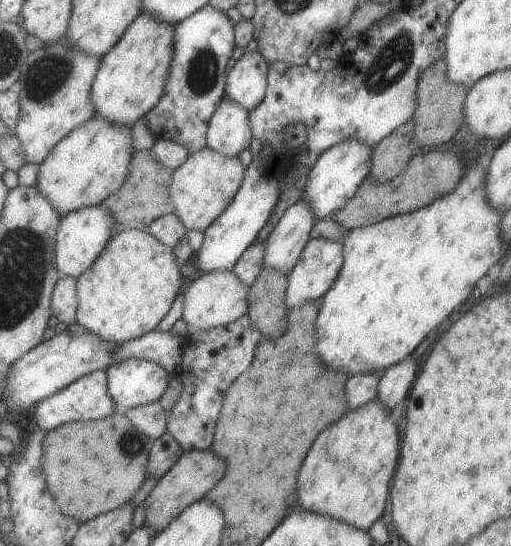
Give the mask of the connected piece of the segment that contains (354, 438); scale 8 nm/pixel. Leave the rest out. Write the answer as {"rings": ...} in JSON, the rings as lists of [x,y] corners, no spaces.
{"rings":[[[374,397],[362,406],[346,410],[340,420],[316,436],[296,478],[301,509],[335,518],[360,530],[370,528],[384,510],[399,457],[398,428],[390,412]]]}

